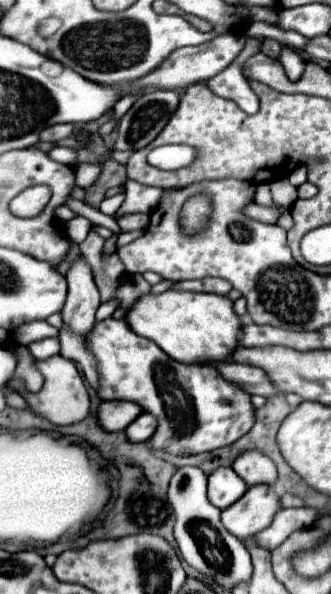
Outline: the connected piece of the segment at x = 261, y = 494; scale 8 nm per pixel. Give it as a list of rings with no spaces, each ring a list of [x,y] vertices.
[[[252,486],[244,494],[244,498],[222,512],[222,524],[238,540],[244,540],[268,528],[272,522],[272,514],[276,514],[278,508],[280,502],[272,488]]]

